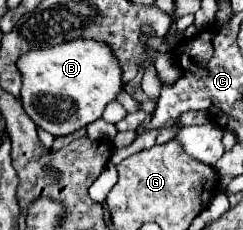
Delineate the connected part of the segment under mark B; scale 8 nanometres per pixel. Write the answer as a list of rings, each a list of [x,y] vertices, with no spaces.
[[[67,41],[47,49],[33,49],[19,57],[21,105],[37,127],[53,137],[71,135],[103,115],[107,103],[115,101],[121,85],[121,67],[111,47],[99,41]]]

